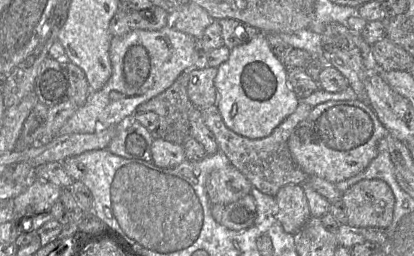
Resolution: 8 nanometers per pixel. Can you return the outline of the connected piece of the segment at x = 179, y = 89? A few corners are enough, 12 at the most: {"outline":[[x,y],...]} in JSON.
{"outline":[[189,71],[137,107],[154,112],[155,137],[183,145],[191,136]]}

